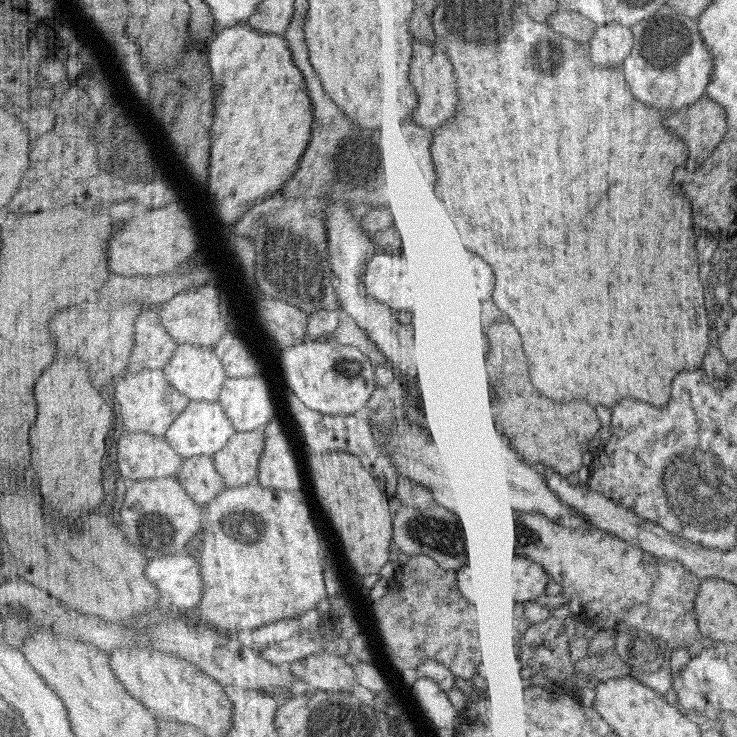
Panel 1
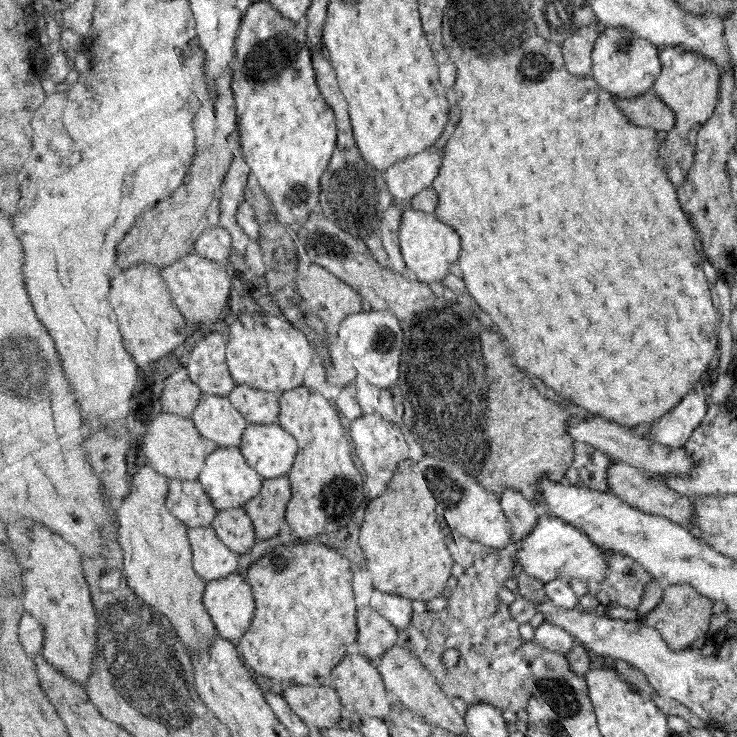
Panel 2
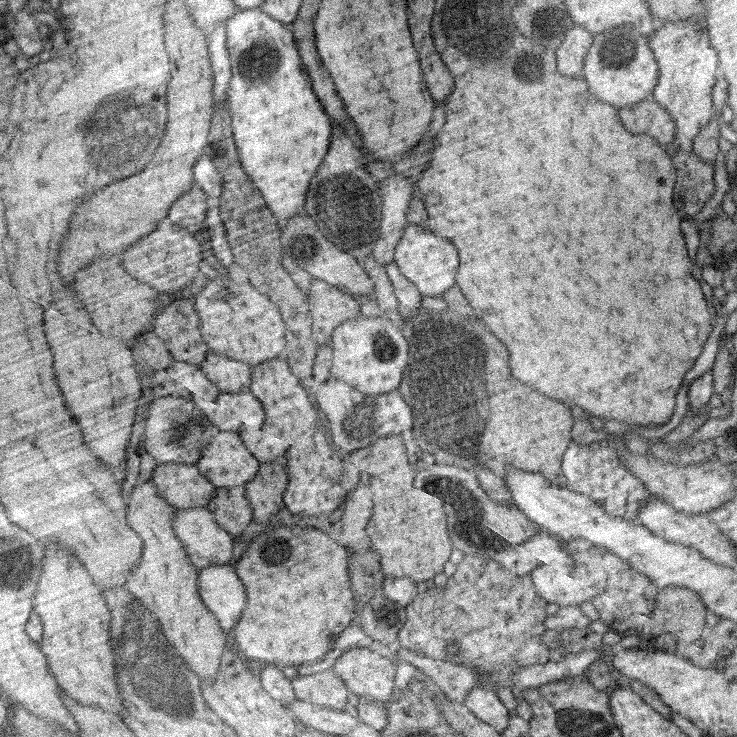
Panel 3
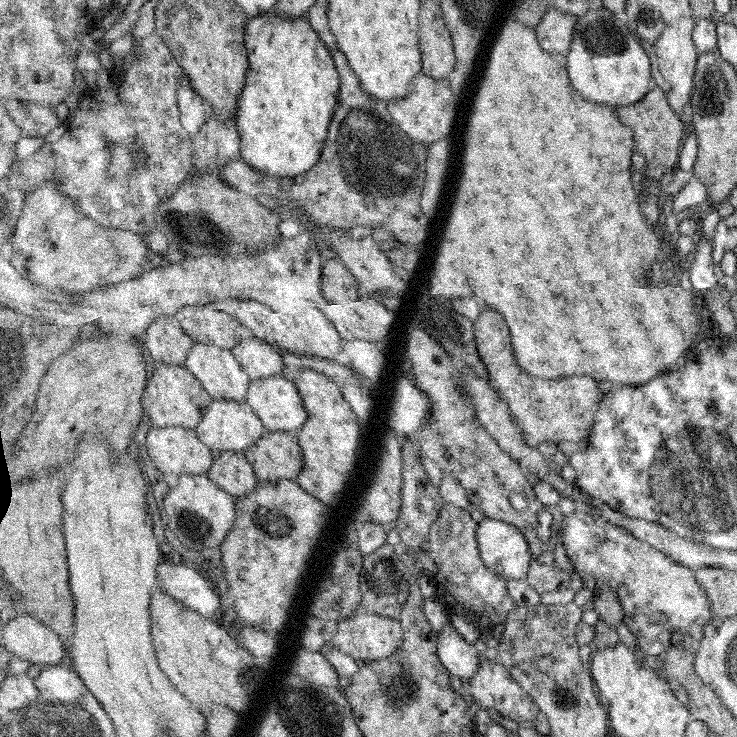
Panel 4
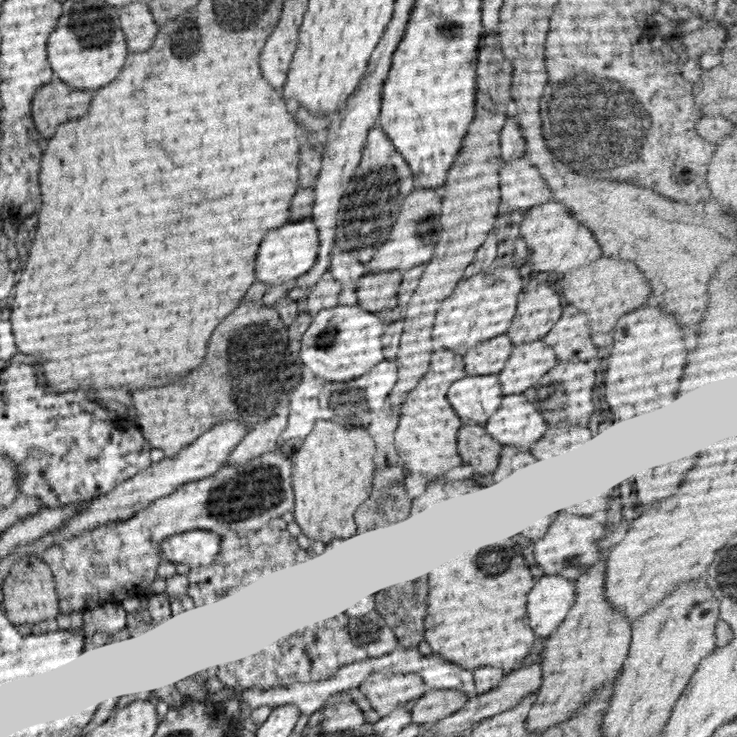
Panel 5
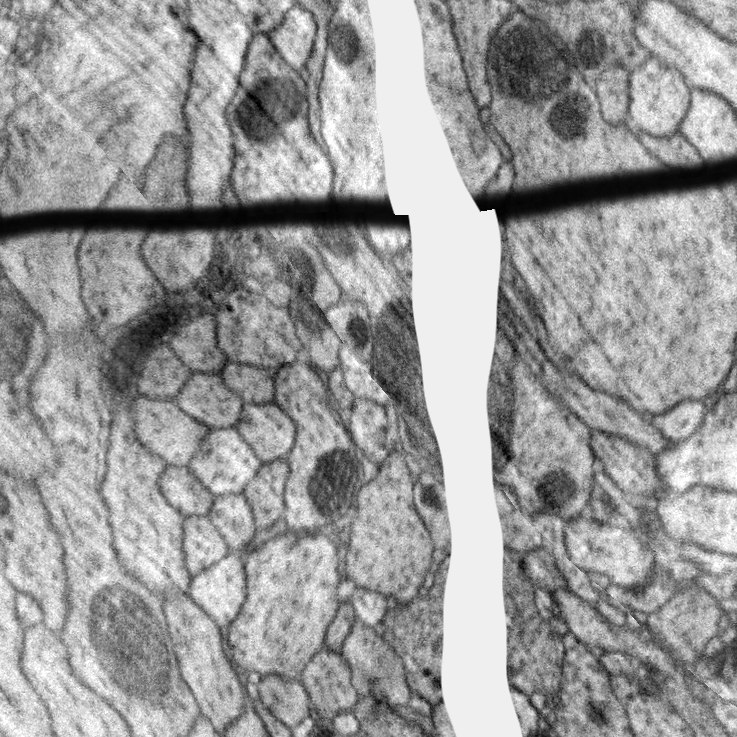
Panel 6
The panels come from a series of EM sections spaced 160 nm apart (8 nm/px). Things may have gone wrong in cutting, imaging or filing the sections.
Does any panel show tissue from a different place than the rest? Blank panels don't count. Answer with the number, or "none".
none

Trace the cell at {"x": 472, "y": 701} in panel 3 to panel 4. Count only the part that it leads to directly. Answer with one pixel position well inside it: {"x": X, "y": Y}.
{"x": 460, "y": 657}

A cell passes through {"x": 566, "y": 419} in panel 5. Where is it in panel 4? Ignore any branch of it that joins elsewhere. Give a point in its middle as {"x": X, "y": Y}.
{"x": 178, "y": 398}

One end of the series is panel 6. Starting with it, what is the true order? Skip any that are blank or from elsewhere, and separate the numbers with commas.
6, 2, 3, 5, 1, 4

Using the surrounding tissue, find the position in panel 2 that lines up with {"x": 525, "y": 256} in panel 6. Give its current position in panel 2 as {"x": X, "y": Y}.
{"x": 483, "y": 289}

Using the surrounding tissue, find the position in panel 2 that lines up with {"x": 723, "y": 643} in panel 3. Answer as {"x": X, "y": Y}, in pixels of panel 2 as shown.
{"x": 727, "y": 633}

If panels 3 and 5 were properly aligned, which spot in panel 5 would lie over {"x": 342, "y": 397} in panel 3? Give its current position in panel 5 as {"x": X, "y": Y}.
{"x": 371, "y": 386}

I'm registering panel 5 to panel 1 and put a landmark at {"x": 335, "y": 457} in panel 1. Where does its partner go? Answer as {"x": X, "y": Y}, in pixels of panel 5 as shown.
{"x": 345, "y": 419}

